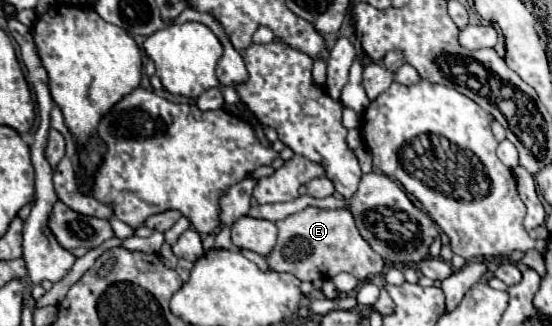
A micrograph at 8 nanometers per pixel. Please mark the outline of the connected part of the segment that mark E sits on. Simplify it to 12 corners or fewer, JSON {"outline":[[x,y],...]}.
{"outline":[[345,209],[275,223],[267,263],[301,281],[385,267]]}

